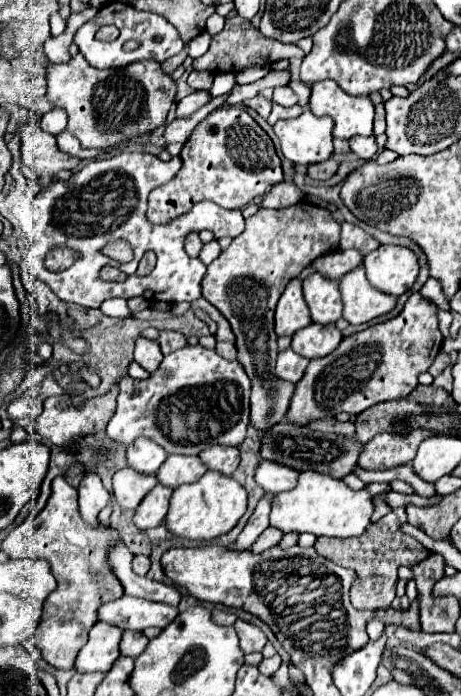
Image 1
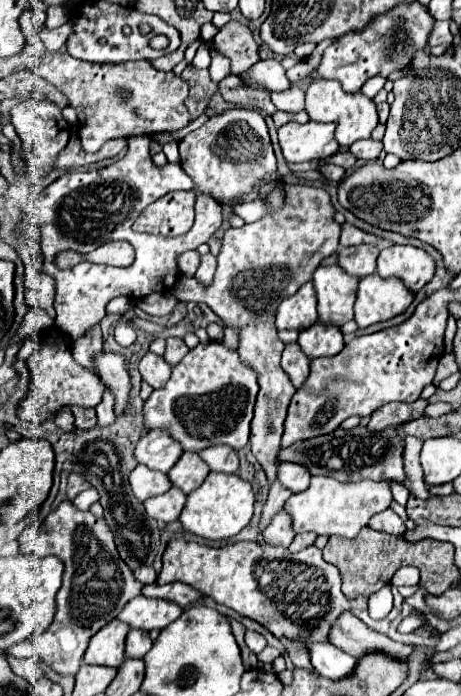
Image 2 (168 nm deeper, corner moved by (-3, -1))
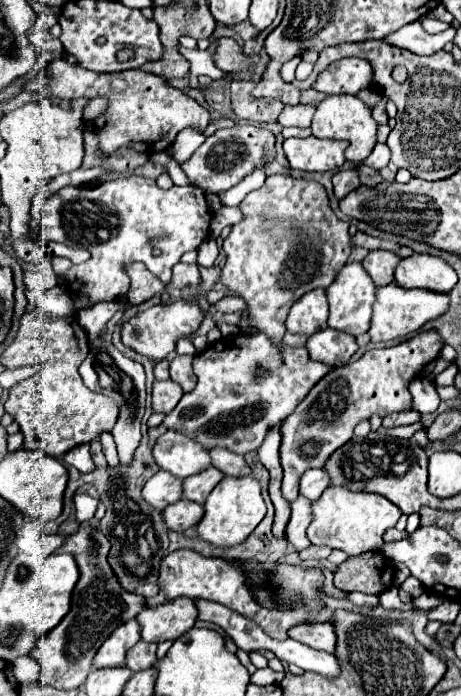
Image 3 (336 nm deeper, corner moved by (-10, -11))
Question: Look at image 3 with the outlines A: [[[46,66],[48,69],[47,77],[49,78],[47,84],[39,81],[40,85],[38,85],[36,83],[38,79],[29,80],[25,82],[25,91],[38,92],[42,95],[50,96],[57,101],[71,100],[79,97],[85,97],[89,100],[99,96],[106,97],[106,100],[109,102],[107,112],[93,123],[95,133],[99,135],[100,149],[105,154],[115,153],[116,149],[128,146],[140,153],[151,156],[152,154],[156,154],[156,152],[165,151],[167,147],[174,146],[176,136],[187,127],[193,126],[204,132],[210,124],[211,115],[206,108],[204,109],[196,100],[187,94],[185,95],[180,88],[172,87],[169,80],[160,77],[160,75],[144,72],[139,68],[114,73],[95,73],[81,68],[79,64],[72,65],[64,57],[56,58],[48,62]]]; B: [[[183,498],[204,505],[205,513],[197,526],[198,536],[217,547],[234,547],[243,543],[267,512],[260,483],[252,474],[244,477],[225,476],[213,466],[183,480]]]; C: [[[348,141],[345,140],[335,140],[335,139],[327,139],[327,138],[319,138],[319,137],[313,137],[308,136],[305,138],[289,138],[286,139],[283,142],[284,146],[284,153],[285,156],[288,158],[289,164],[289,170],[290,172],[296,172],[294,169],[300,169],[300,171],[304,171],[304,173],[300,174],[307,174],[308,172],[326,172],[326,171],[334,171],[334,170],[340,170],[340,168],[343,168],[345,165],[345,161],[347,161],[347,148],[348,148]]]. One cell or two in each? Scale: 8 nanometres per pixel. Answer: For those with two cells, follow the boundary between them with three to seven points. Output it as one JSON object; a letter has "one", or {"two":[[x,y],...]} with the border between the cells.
{"A":"one","B":{"two":[[224,475],[211,490],[203,504]]},"C":"one"}

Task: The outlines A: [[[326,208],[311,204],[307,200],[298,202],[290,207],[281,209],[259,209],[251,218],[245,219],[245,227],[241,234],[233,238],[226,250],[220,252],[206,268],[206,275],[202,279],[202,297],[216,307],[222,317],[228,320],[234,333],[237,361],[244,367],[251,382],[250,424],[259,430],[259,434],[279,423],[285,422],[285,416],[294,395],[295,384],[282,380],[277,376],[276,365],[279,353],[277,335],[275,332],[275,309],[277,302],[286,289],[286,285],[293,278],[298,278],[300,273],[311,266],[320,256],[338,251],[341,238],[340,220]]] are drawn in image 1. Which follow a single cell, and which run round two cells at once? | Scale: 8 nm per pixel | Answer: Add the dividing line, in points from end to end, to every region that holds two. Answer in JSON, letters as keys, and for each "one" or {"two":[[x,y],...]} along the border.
{"A":"one"}

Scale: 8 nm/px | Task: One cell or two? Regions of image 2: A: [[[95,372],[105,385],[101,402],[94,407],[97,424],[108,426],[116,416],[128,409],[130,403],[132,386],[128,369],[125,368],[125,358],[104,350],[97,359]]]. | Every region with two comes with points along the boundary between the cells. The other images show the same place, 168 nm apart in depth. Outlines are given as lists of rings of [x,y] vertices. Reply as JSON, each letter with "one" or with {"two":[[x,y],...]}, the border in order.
{"A":{"two":[[105,386],[114,395],[113,411],[116,415]]}}

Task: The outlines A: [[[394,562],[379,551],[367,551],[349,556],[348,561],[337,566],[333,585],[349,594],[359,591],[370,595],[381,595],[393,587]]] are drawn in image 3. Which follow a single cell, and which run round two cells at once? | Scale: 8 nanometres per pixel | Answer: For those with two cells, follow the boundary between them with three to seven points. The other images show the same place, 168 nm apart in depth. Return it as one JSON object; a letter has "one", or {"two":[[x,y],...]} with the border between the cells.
{"A":"one"}

